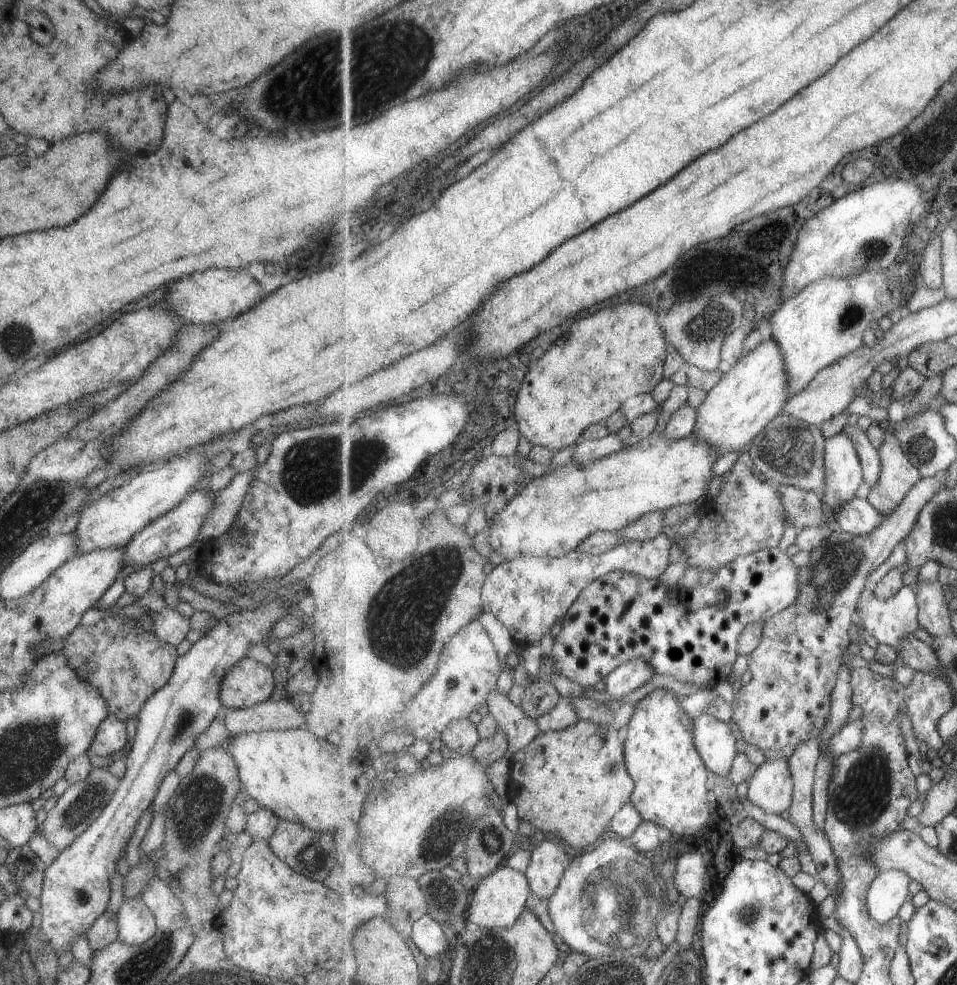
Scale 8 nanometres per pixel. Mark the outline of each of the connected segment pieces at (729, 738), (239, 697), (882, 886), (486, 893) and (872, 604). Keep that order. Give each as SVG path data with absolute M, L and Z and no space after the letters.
M703 712L694 720L694 741L708 770L718 780L728 781L738 756L737 735L729 723Z
M241 657L221 677L218 697L227 709L244 709L266 700L273 688L272 670L249 657Z
M886 870L872 882L868 890L868 909L878 923L887 923L899 914L907 902L912 878L902 870Z
M504 865L479 883L480 885L471 896L469 911L465 916L469 927L479 929L512 928L521 914L526 911L527 898L533 895L526 873Z
M914 584L905 585L895 596L887 600L877 598L873 594L873 590L867 588L863 595L860 596L856 617L861 620L864 625L864 630L873 636L879 644L894 646L899 654L904 647L904 640L908 639L909 635L915 635L921 630L919 622L919 604L918 593Z

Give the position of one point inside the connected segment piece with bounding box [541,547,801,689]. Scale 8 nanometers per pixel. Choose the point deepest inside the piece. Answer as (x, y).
(693, 634)

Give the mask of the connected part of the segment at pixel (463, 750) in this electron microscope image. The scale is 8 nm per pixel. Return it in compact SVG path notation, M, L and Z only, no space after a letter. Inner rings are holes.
M468 717L453 721L441 736L443 744L457 755L471 753L481 739L478 725L473 724Z

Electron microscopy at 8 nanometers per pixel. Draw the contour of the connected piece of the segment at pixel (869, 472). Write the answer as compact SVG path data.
M846 424L842 428L842 432L852 437L861 462L864 464L864 480L869 486L874 487L878 483L882 471L882 458L879 450L871 444L867 432L856 424Z

